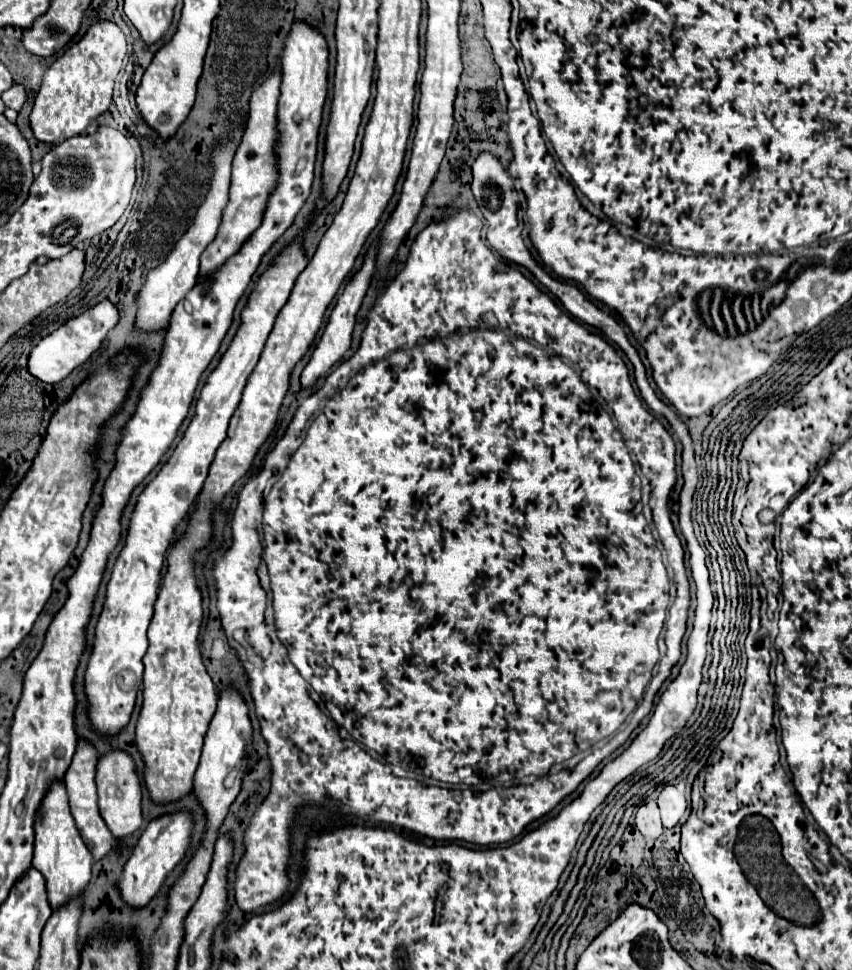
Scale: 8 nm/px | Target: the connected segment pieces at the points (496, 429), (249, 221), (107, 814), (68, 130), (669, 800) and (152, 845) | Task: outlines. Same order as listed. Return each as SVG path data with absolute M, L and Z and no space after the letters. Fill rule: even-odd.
M460 210L460 212L456 212L456 214L452 214L452 216L446 216L446 218L442 218L442 220L436 220L436 222L430 222L430 224L428 224L428 226L426 226L426 228L424 228L424 230L422 230L422 232L420 232L420 234L418 234L418 236L416 236L416 238L414 238L414 242L412 242L412 246L410 246L410 254L408 254L408 258L406 258L406 266L404 266L404 268L402 268L402 270L400 270L400 272L398 272L398 274L396 274L396 278L394 278L394 280L392 280L392 282L390 282L390 284L388 284L388 288L386 288L386 290L384 290L384 292L382 292L382 294L380 294L380 296L378 296L378 298L376 298L376 302L374 302L374 306L372 306L372 310L370 310L370 322L368 322L368 324L366 324L366 328L364 328L364 332L362 332L362 344L360 344L360 348L358 348L358 352L356 352L356 354L354 354L354 356L352 356L352 358L350 358L350 360L346 360L346 362L342 362L342 364L340 364L340 366L338 366L338 368L336 368L336 370L334 370L334 372L336 372L336 380L338 380L338 382L336 382L336 390L338 390L338 388L340 388L340 384L342 384L342 380L348 380L348 378L350 378L350 380L348 380L348 384L346 384L346 386L344 386L344 388L342 388L342 390L338 390L338 392L332 392L332 390L330 390L330 388L320 388L320 390L318 390L318 392L314 392L314 394L312 394L312 396L310 396L310 398L308 398L308 400L304 400L304 402L302 402L302 404L300 404L300 408L298 408L298 410L296 410L296 414L294 414L294 418L292 418L292 422L290 422L290 424L288 424L288 428L286 428L286 432L284 432L284 436L282 436L282 440L280 440L280 442L278 442L278 444L276 444L276 446L274 446L274 450L272 450L272 452L270 452L270 454L268 454L268 456L266 456L266 460L264 460L264 466L262 466L262 470L260 470L260 472L258 472L258 474L256 474L256 476L254 476L254 478L250 478L250 480L248 480L248 482L246 482L246 486L244 486L244 488L242 488L242 490L240 490L240 494L238 494L238 506L236 506L236 510L234 510L234 516L232 516L232 522L230 522L230 528L232 528L232 546L230 546L230 548L228 548L228 550L226 550L226 552L224 552L224 554L222 554L222 558L218 558L218 560L216 560L216 562L214 562L214 566L212 566L212 576L214 576L214 580L216 580L216 608L218 608L218 612L220 612L220 622L222 622L222 628L224 628L224 632L226 632L226 638L228 638L228 644L230 644L230 648L234 648L234 652L236 652L236 658L238 658L238 660L240 660L240 664L242 664L242 666L244 666L244 670L246 670L246 676L248 676L248 690L250 690L250 696L252 696L252 700L254 700L254 710L256 710L256 718L258 718L258 722L260 722L260 734L262 734L262 736L264 736L264 742L266 742L266 746L268 746L268 760L270 760L270 770L272 770L272 774L270 774L270 792L268 792L268 796L266 796L266 798L264 798L264 802L262 802L262 804L260 804L260 808L258 808L258 810L256 810L256 812L254 812L254 816L252 816L252 820L250 820L250 824L248 824L248 828L246 828L246 832L244 832L244 848L246 848L246 850L244 850L244 856L242 856L242 858L240 858L240 862L238 862L238 868L236 868L236 880L234 880L234 898L236 898L236 904L238 904L238 906L240 906L240 908L242 908L242 910L244 910L244 912L254 912L254 910L258 910L258 908L262 908L262 906L268 906L268 904L272 904L272 902L274 902L274 900L278 900L278 898L280 898L280 896L282 896L282 894L284 894L284 892L286 892L286 888L288 888L288 874L286 874L286 866L288 866L288 836L290 836L290 826L292 826L292 822L294 822L294 812L296 812L296 806L298 806L298 802L322 802L322 792L324 792L324 794L328 794L328 796L330 796L330 798L334 798L334 800L336 800L336 802L338 802L338 806L336 806L336 808L334 808L334 810L338 810L338 812L342 812L342 814L356 814L356 816L360 816L360 818L364 818L364 820L368 820L368 822L370 822L370 824L396 824L396 826L402 826L402 828L408 828L408 830L412 830L412 832L418 832L418 834L424 834L424 836L428 836L428 838L434 838L434 840L462 840L462 842L470 842L470 844L478 844L478 846L490 846L490 844L504 844L504 842L510 842L510 840L514 840L514 838L516 838L516 836L520 836L520 834L522 834L522 832L524 832L524 828L526 828L526 826L528 826L528 824L530 824L530 822L534 822L534 820L538 820L538 818L542 818L542 816L546 816L546 814L548 814L548 812L550 812L550 810L552 810L552 808L554 808L554 806L556 806L556 804L560 804L560 802L562 802L562 800L564 800L564 798L566 798L566 796L568 796L568 794L572 794L572 792L574 792L574 790L576 790L576 788L578 788L578 786L580 786L580 782L584 782L584 780L586 780L586 778L588 778L588 776L590 776L590 774L592 774L592 772L594 772L594 770L596 770L596 766L598 766L598 764L600 764L600 762L602 762L602 760L604 760L604 758L608 758L608 756L610 756L610 754L612 754L612 752L614 752L614 750L616 750L616 748L620 748L620 746L622 746L622 744L624 744L624 742L626 742L626 740L628 740L628 738L630 738L630 734L632 734L632 732L634 732L634 730L636 730L636 728L638 728L638 724L640 724L640 722L642 722L642 718L644 718L644 716L648 716L648 714L650 714L650 710L652 710L652 704L654 704L654 696L656 696L656 694L658 694L658 690L660 690L660 686L662 686L662 684L664 684L664 680L666 680L666 678L668 678L668 676L670 676L670 672L672 672L672 668L674 668L674 664L676 664L676 662L678 662L678 660L680 660L680 654L682 654L682 638L684 638L684 632L686 632L686 622L688 622L688 608L690 608L690 582L688 582L688 576L686 576L686 568L684 568L684 550L682 550L682 544L680 544L680 538L678 538L678 536L676 536L676 530L674 530L674 526L672 526L672 520L670 520L670 510L668 510L668 502L670 502L670 492L672 492L672 490L674 490L674 484L676 484L676 462L674 462L674 456L676 456L676 444L674 444L674 440L672 440L672 436L670 436L670 432L668 432L668 430L666 430L666 428L664 428L664 426L662 426L662 422L660 422L660 420L658 420L658 418L656 418L656 416L654 416L654 414L652 414L652 412L650 412L650 410L648 410L648 408L646 408L646 406L642 406L642 400L640 400L640 398L638 398L638 396L636 396L636 392L634 392L634 390L632 390L632 384L630 384L630 378L628 378L628 368L626 368L626 364L624 364L624 360L622 360L622 358L620 358L620 356L618 356L618 354L616 354L616 350L614 350L614 348L612 348L612 346L610 346L610 344L608 344L608 342L606 342L606 340L604 340L604 338L602 338L602 336L598 336L598 334L594 334L594 332L590 332L590 330L586 330L586 328L584 328L584 326L582 326L582 324L580 324L580 322L576 322L576 320L574 320L574 318L570 318L570 316L568 316L568 314L566 314L566 312L562 312L562 310L558 310L558 306L556 306L556 304L554 304L554 300L552 300L552 298L550 298L550 296L548 296L548 294L544 294L544 292L542 292L542 290L538 290L538 288L536 288L536 286L534 286L534 284L532 284L532 282L530 282L530 280L528 280L528 278L524 278L524 276L522 276L522 274L520 274L520 272L518 272L518 270L516 270L516 266L512 266L512 264L508 264L508 262L502 262L502 260L500 260L500 258L498 258L498 256L496 256L496 254L494 254L494 252L492 252L492 250L490 250L490 248L488 248L488 246L486 246L486 244L484 244L484 242L482 242L482 238L480 238L480 230L482 230L482 222L480 222L480 220L478 220L478 218L476 218L476 216L474 216L474 214L472 214L472 212L468 212L468 210ZM486 312L494 312L494 314L496 314L496 318L498 318L498 330L492 330L492 328L484 328L484 326L482 326L482 316L484 316L484 314L486 314ZM584 380L586 380L586 384L588 384L588 386L592 386L592 388L596 388L596 390L598 390L598 392L600 392L600 396L602 396L602 398L604 398L604 400L606 400L606 402L608 402L608 406L610 406L610 408L612 408L612 410L614 410L614 418L616 418L616 424L618 424L618 430L620 430L620 432L622 432L622 434L620 434L620 432L618 432L618 430L616 430L616 428L614 428L614 422L612 422L612 418L610 418L610 414L608 414L608 410L606 410L606 408L600 408L600 406L596 406L596 404L594 404L594 402L592 402L592 398L590 398L590 390L588 390L588 386L586 386L586 384L584 384ZM324 400L328 400L328 402L326 402L326 408L324 408L324 410L322 410L322 412L320 412L320 414L318 414L318 416L316 416L316 418L314 418L314 420L312 420L312 424L310 424L310 428L308 428L308 432L306 432L306 438L304 438L304 442L302 442L302 444L298 444L298 443L299 443L299 440L298 440L298 436L300 436L300 432L302 432L302 430L304 430L304 426L306 426L306 420L308 420L308 416L310 416L310 414L312 414L312 412L316 412L316 410L318 410L318 408L320 408L320 404L322 404L322 402L324 402ZM280 475L281 475L281 477L280 477L280 478L279 478L279 480L278 480L278 481L277 481L277 482L276 482L276 483L275 483L275 484L274 484L274 486L273 486L273 487L272 487L272 489L271 489L271 491L270 491L270 492L268 492L268 496L264 496L264 490L266 490L266 482L268 482L268 480L270 480L270 478L272 478L272 476L280 476ZM642 479L647 479L647 480L649 480L649 487L648 487L648 488L646 488L646 490L651 490L651 492L652 492L652 494L650 494L650 508L652 508L652 516L654 516L654 526L656 526L656 529L655 529L655 528L654 528L654 526L653 526L653 527L652 527L652 529L651 529L651 530L650 530L650 528L651 528L651 525L653 525L653 524L652 524L652 523L651 523L651 524L649 524L649 523L648 523L648 522L647 522L647 520L646 520L646 518L644 518L644 514L642 514L642 492L641 492L641 484L642 484ZM376 482L378 482L378 486L376 486L376 488L378 488L378 490L376 490L376 492L370 492L370 490L372 490L372 486L368 486L368 488L366 488L366 484L376 484ZM260 560L264 560L264 562L266 562L266 566L268 566L268 574L270 574L270 590L272 590L272 602L270 602L270 600L268 600L268 592L266 592L266 590L264 590L264 588L262 588L262 586L260 586L260 584L258 584L258 588L254 588L254 580L258 580L258 576L256 576L256 568L258 568L258 564L260 564ZM272 604L274 604L274 628L276 628L276 636L278 636L278 638L280 638L280 642L282 642L282 644L284 644L284 646L286 646L286 650L288 650L288 656L290 656L290 660L288 660L288 658L286 658L286 656L282 656L282 654L280 654L280 652L276 652L276 648L274 648L274 644L272 644L272 640L270 640L270 636L268 636L268 624L270 624L270 622L266 622L266 618L268 618L268 620L270 620L270 616L272 616ZM246 644L248 644L248 646L250 646L250 648L252 648L252 650L254 650L254 654L256 654L256 656L258 656L258 658L260 658L260 660L262 660L262 666L256 666L256 664L254 664L254 662L252 662L252 660L250 660L250 658L248 658L248 652L246 652ZM306 682L308 682L308 684L310 684L310 686L312 686L312 688L314 688L314 690L316 690L316 692L318 692L318 694L320 694L320 696L322 696L322 700L324 700L324 704L326 704L326 708L328 708L328 712L330 712L330 716L332 716L332 720L330 720L330 716L327 716L327 715L326 715L326 714L325 714L325 713L324 713L324 712L322 712L322 710L320 710L320 708L318 708L318 706L316 706L316 704L314 704L314 702L312 702L312 700L310 700L310 696L308 696L308 692L306 692ZM334 722L336 722L336 724L338 724L338 726L342 726L342 728L346 728L346 730L348 730L348 732L350 732L350 734L352 734L352 738L354 738L354 740L358 740L358 742L362 742L362 744L364 744L364 746L366 746L366 748L368 748L368 750L376 750L376 752L378 752L378 753L376 753L376 752L371 752L371 751L370 751L370 753L371 753L371 755L372 755L372 756L373 756L373 757L374 757L374 758L376 758L376 759L378 759L378 760L379 760L379 761L381 761L381 763L383 763L383 764L380 764L380 762L376 762L376 760L374 760L374 758L372 758L372 756L370 756L370 754L368 754L368 752L366 752L366 750L362 750L362 748L360 748L360 746L356 746L356 744L354 744L354 742L352 742L352 740L342 740L342 738L340 738L340 736L338 736L338 726L336 726L336 724L334 724ZM584 751L589 751L589 753L590 753L590 754L589 754L589 753L588 753L588 754L587 754L587 755L588 755L588 756L586 756L586 758L582 758L582 760L580 760L580 762L578 762L578 764L576 764L576 768L574 768L574 770L570 770L570 769L569 769L569 770L568 770L568 769L562 769L562 770L560 770L560 771L559 771L559 772L557 772L557 773L554 773L554 774L550 774L550 773L549 773L549 771L550 771L550 769L551 769L551 768L552 768L552 767L553 767L553 766L555 766L555 765L558 765L558 764L562 764L562 763L564 763L564 762L566 762L566 761L568 761L568 758L572 758L572 756L574 756L574 754L577 754L577 753L578 753L578 752L584 752ZM394 760L396 760L396 762L398 762L398 764L400 764L400 762L406 762L406 764L408 764L408 770L410 770L410 772L414 772L414 774L418 774L418 776L426 776L426 777L425 777L425 781L426 781L426 783L427 783L427 784L429 784L429 785L436 785L436 786L443 786L443 787L449 787L449 788L450 788L450 787L451 787L451 788L453 788L453 787L454 787L454 786L451 786L451 785L448 785L448 784L460 784L460 785L457 785L457 788L464 788L464 786L465 786L465 785L464 785L464 784L466 784L466 786L478 786L478 784L490 784L490 786L496 786L496 784L504 784L504 782L510 782L510 780L516 780L516 778L524 778L524 776L530 776L530 774L534 774L534 776L536 776L536 777L540 777L540 778L536 778L536 780L534 780L534 784L528 784L528 786L512 786L512 788L504 788L504 790L502 790L502 792L500 792L500 788L494 788L494 790L488 790L488 792L484 792L484 794L476 794L476 792L472 792L472 790L446 790L446 788L436 788L436 786L422 786L422 784L420 784L420 782L418 782L418 780L410 780L410 778L398 778L398 776L394 776L394 774L392 774L392 770L390 770L390 766L388 766L388 764L394 764Z
M280 68L266 80L262 86L258 86L252 92L250 100L250 120L246 126L246 132L242 136L242 142L236 150L236 156L232 160L232 184L230 184L230 196L228 204L222 212L222 222L218 228L216 238L208 244L208 248L200 256L200 276L208 276L216 272L234 252L240 250L240 246L246 242L246 238L262 224L262 212L266 206L266 196L274 188L276 182L276 156L274 156L274 142L276 142L276 104L278 104L278 92L280 92Z
M126 752L106 754L96 766L96 784L98 784L100 816L104 818L112 836L114 838L126 838L132 832L136 832L142 826L142 814L140 814L142 790L140 790L140 782L138 782L130 754L126 754Z
M96 22L90 26L90 30L84 34L84 38L80 42L76 42L74 46L70 46L46 72L42 78L42 86L36 94L34 100L34 108L30 112L30 128L34 132L34 138L38 142L46 142L46 144L56 144L62 138L72 138L78 136L86 130L86 126L96 120L100 114L104 114L108 110L108 106L112 104L112 88L114 88L114 80L120 72L122 60L126 54L126 38L120 32L120 28L112 22Z
M664 786L658 796L658 806L662 812L662 822L666 828L672 828L680 822L682 814L686 812L686 798L676 786Z
M186 812L162 816L162 818L146 824L144 834L140 836L138 844L132 850L130 860L124 866L124 874L122 874L122 880L118 886L124 904L128 904L134 910L140 910L154 898L154 894L160 890L166 876L184 858L188 844L190 844L190 832L192 832L192 822Z

